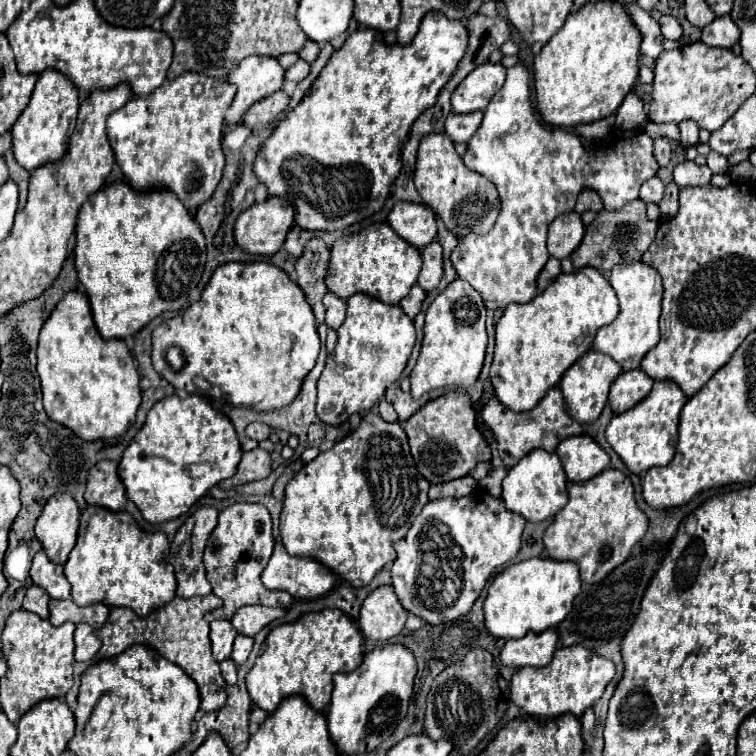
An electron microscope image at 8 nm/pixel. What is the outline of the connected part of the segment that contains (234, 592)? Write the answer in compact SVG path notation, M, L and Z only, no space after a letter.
M232 504L224 508L218 516L218 524L208 538L204 550L204 566L208 572L208 582L212 584L212 592L222 598L222 606L208 612L204 618L212 620L230 620L234 612L248 604L264 604L264 606L280 606L286 608L292 600L288 592L272 592L262 586L260 574L266 568L270 554L274 548L272 538L272 520L262 504Z

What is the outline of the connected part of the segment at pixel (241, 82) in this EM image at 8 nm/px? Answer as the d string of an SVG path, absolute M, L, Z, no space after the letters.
M248 56L240 66L228 74L228 82L238 86L232 106L226 114L226 124L238 124L244 112L264 96L270 96L284 86L286 70L276 58Z

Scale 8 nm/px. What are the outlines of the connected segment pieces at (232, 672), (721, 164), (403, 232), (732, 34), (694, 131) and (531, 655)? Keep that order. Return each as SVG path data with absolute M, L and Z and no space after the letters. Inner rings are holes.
M228 658L228 660L220 662L220 668L222 668L222 676L224 676L226 684L236 684L236 670L238 670L238 666Z
M710 152L708 154L708 168L714 172L714 174L726 174L728 172L728 158L716 154L716 152Z
M396 202L388 224L416 248L424 248L436 238L436 212L426 204Z
M720 16L712 24L702 28L702 42L718 48L732 48L740 38L740 28L736 28L730 16Z
M684 120L684 122L678 124L678 128L680 128L680 144L684 148L690 148L690 146L696 146L698 144L698 132L700 130L698 130L696 122Z
M544 630L540 634L528 632L524 638L508 640L500 650L500 662L504 666L546 666L558 646L556 630Z

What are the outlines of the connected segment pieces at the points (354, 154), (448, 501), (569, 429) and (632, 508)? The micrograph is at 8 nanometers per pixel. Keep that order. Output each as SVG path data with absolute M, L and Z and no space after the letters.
M428 12L428 16L424 16L424 20L422 20L422 24L420 24L420 30L418 30L416 38L414 38L406 48L400 48L400 44L386 44L386 42L384 42L384 36L382 36L380 32L376 32L376 30L370 30L370 28L352 32L352 34L348 36L348 40L344 42L344 46L332 54L332 58L328 60L328 64L324 66L324 70L320 72L320 76L314 80L314 84L310 86L310 90L306 92L306 96L302 98L302 102L300 102L278 126L276 126L276 130L272 132L272 136L262 144L262 148L260 148L260 152L258 152L258 158L256 158L256 162L254 162L254 174L258 176L258 180L260 180L262 184L266 184L268 194L270 194L270 196L280 196L280 198L284 198L284 200L288 200L288 202L284 202L284 200L280 200L280 198L266 198L264 202L254 204L254 206L250 206L248 210L244 210L244 212L238 216L236 224L234 224L234 238L236 238L236 244L238 244L244 252L250 252L250 254L272 256L272 254L276 254L276 252L282 248L282 244L284 244L284 240L286 240L290 228L294 226L294 212L296 212L296 224L302 226L302 228L306 228L306 230L340 230L340 228L346 228L346 226L350 226L350 224L354 224L354 222L358 222L358 220L364 220L364 218L372 216L374 212L378 212L378 210L384 206L386 198L388 198L388 192L390 192L392 182L394 182L396 176L400 174L400 168L402 168L402 164L400 164L402 140L408 138L410 126L414 124L414 120L416 120L426 108L430 108L430 106L436 102L440 90L444 88L444 84L450 80L450 76L454 74L454 70L458 68L458 62L462 60L462 56L464 56L464 52L466 52L466 46L468 46L468 30L466 30L466 26L464 26L460 20L448 20L442 12Z
M476 488L464 498L440 498L428 502L416 516L408 536L394 544L398 558L392 564L392 586L398 600L408 612L416 614L428 624L444 624L468 614L494 570L516 558L524 524L524 516L508 510L502 498L494 498L482 488Z
M552 388L546 392L546 396L536 404L536 408L528 410L528 412L514 412L504 408L504 404L494 396L490 398L484 406L482 406L482 424L484 428L488 428L496 442L498 442L498 452L502 462L512 468L516 466L530 450L534 448L542 448L546 452L554 452L556 446L560 444L560 440L568 438L568 436L578 436L582 432L582 426L578 422L574 422L566 410L564 410L564 398L560 394L558 388Z
M604 470L592 480L586 482L570 482L568 484L568 504L554 516L554 522L548 526L544 534L544 546L550 558L554 560L574 560L580 564L580 578L586 584L600 582L608 572L612 572L616 566L624 564L628 556L632 554L634 544L642 540L642 536L648 530L648 516L638 508L634 500L634 486L628 480L628 476L620 470Z

